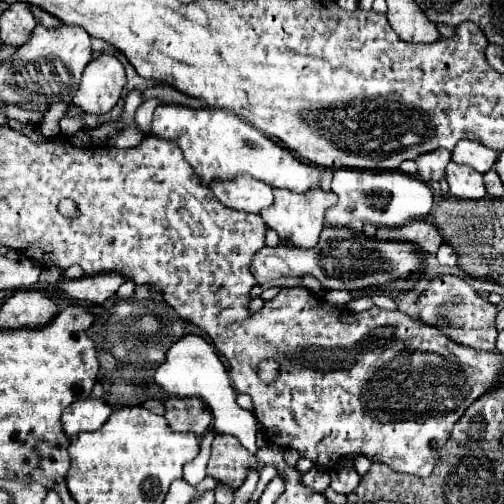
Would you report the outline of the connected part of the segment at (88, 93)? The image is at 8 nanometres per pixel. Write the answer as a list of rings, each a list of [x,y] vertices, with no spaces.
[[[99,54],[83,70],[81,86],[79,86],[73,102],[81,110],[85,110],[89,114],[107,114],[117,104],[117,100],[121,98],[121,92],[123,92],[125,82],[127,80],[125,80],[125,68],[123,68],[123,64],[113,54]]]

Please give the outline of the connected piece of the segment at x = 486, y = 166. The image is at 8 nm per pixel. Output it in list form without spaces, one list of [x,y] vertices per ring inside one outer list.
[[[461,140],[455,146],[455,150],[453,150],[453,162],[467,164],[467,166],[475,168],[481,174],[485,174],[487,170],[491,170],[493,164],[495,164],[495,160],[497,160],[497,152],[495,150],[489,150],[481,142]]]

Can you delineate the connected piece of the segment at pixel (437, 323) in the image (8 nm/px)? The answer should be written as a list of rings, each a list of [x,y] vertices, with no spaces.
[[[449,274],[431,278],[429,288],[421,292],[417,300],[417,308],[419,308],[421,322],[439,328],[439,332],[451,338],[453,342],[461,346],[469,346],[473,350],[487,350],[487,352],[495,350],[497,308],[487,298],[479,296],[467,280],[459,276],[449,276]]]

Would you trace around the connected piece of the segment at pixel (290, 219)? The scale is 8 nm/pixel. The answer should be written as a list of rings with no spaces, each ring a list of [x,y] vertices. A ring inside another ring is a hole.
[[[277,188],[275,192],[275,202],[269,210],[263,210],[261,216],[265,220],[265,224],[269,228],[273,228],[281,240],[287,240],[293,246],[301,246],[301,248],[313,248],[319,240],[319,234],[323,230],[325,224],[325,212],[337,204],[337,196],[333,192],[323,192],[321,188],[313,188],[307,190],[305,194],[297,194],[291,190],[283,190]]]

